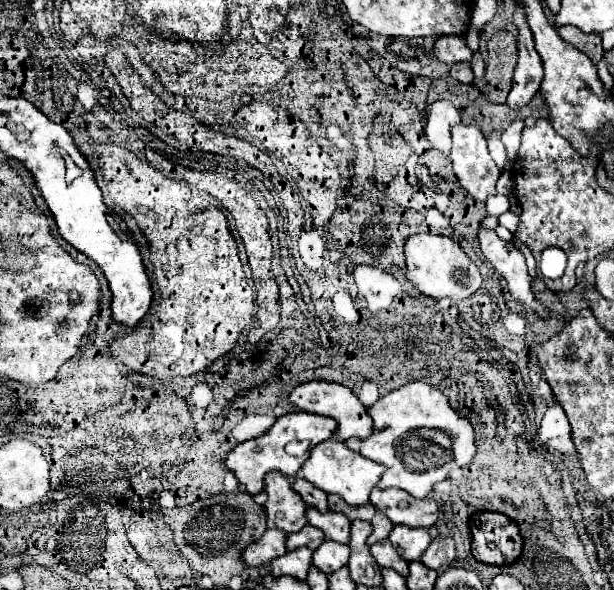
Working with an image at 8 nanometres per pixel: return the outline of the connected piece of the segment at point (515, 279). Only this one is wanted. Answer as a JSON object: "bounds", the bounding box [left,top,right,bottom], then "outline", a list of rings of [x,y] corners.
{"bounds":[480,229,548,319],"outline":[[[480,229],[480,249],[484,257],[494,265],[498,275],[506,281],[508,293],[514,301],[530,307],[540,319],[548,319],[548,307],[540,305],[532,291],[532,279],[528,275],[524,255],[508,241],[502,241],[494,231]]]}

